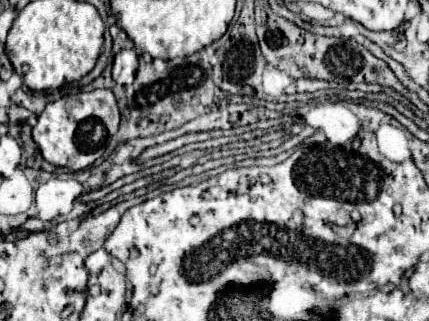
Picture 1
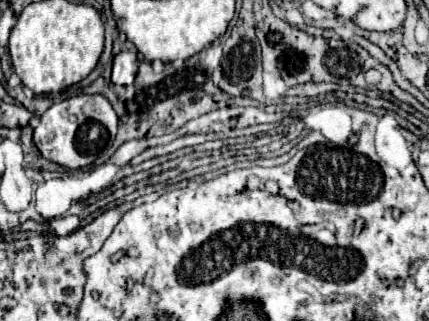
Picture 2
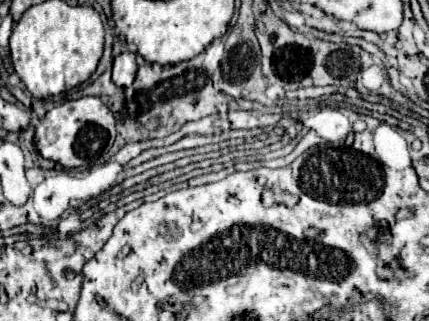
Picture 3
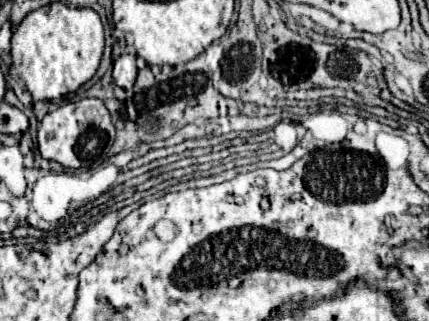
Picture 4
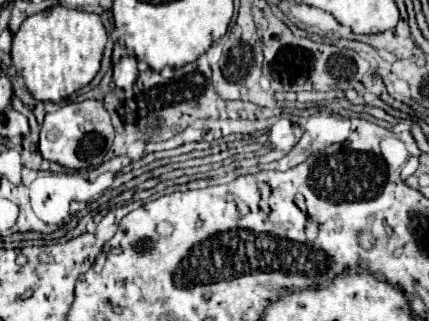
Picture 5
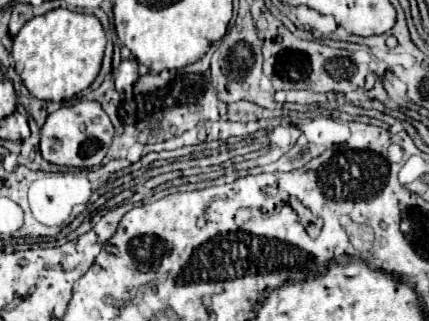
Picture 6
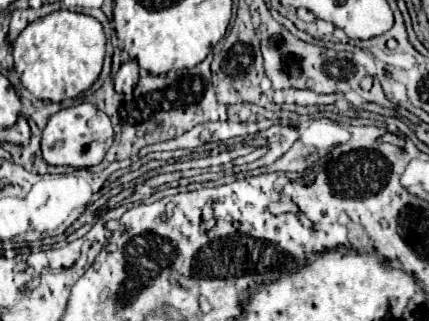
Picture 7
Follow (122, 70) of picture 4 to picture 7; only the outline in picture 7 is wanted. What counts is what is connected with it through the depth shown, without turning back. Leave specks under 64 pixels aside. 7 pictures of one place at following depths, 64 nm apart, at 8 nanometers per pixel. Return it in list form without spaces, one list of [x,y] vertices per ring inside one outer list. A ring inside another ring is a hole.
[[[136,60],[123,63],[121,68],[113,78],[114,89],[117,93],[122,94],[128,102],[132,101],[132,92],[139,80],[139,67]]]

